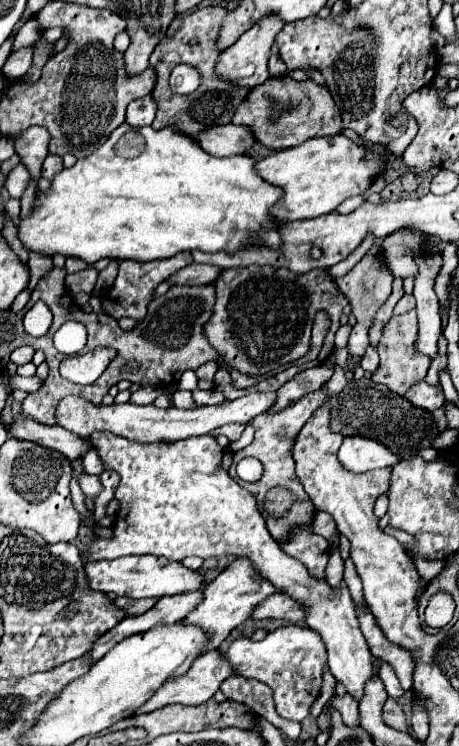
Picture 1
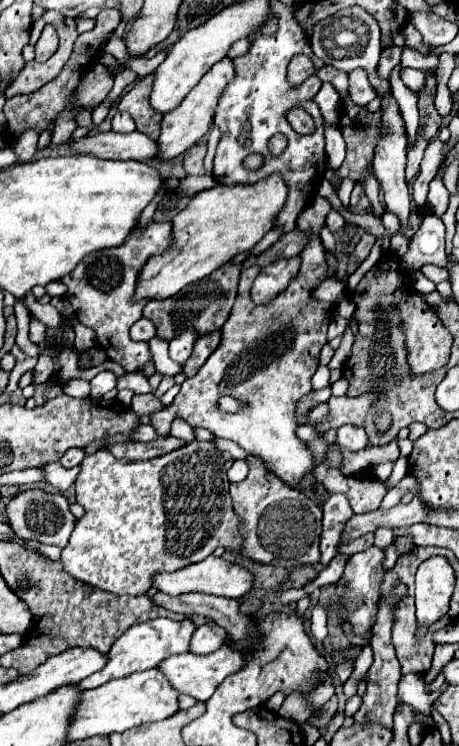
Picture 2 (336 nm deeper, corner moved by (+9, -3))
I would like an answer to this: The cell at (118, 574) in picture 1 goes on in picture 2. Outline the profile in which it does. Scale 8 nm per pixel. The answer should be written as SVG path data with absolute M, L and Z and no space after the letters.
M208 556L202 562L196 562L192 566L186 566L182 570L176 570L172 574L158 574L154 576L154 588L158 588L160 592L166 592L170 596L180 596L186 592L204 592L204 594L212 594L212 596L226 596L226 598L242 598L254 584L254 576L250 570L232 564L224 558L216 558L216 556Z

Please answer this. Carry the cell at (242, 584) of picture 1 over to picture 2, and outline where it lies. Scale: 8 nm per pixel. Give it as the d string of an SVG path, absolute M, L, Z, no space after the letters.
M156 618L156 620L150 620L150 622L144 622L144 624L134 624L132 628L128 628L122 638L118 638L110 652L108 652L108 662L106 666L88 676L86 680L80 680L76 684L78 690L88 690L88 688L96 688L96 686L102 686L104 682L108 680L114 680L114 678L122 678L122 676L128 676L132 672L140 672L140 670L150 670L150 668L156 668L164 658L172 656L172 654L182 654L182 652L188 652L188 644L190 644L190 636L194 632L194 624L190 620L182 620L182 622L174 622L170 618Z

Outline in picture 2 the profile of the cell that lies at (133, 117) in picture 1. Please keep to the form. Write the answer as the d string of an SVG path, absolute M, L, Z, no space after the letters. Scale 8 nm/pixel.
M116 112L114 118L112 118L112 130L114 130L114 132L124 132L124 134L128 134L128 132L136 130L136 128L134 128L134 120L132 120L128 114L124 114L124 112Z

